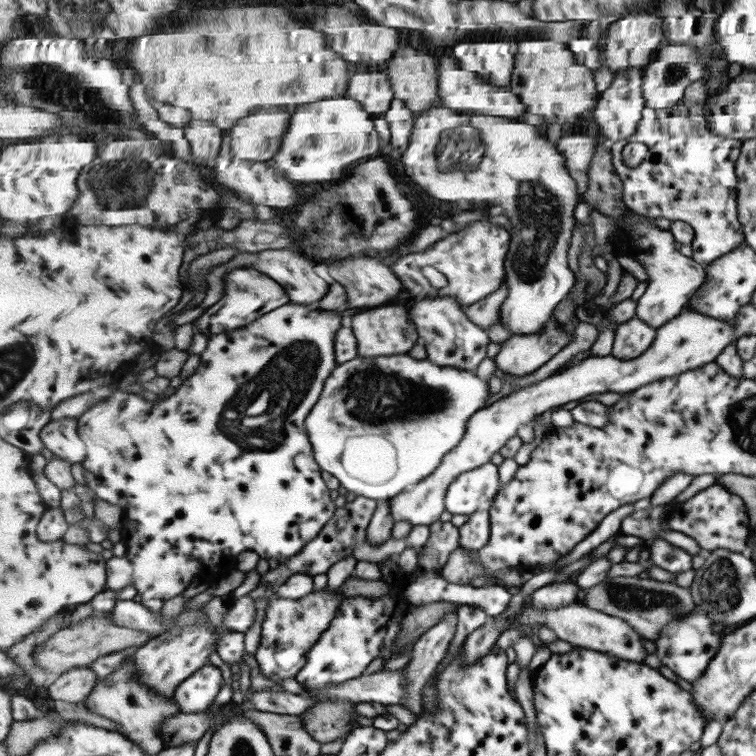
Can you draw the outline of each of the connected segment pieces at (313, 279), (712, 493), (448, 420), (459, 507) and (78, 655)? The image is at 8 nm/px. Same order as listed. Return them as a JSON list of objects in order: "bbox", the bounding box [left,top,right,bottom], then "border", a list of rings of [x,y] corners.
[{"bbox":[253,250,329,304],"border":[[[300,250],[261,251],[253,266],[279,282],[295,304],[315,304],[329,292],[329,284],[315,272],[315,261]]]},{"bbox":[668,484,749,554],"border":[[[714,484],[699,491],[697,495],[685,501],[682,506],[683,520],[693,520],[693,522],[685,524],[685,522],[681,522],[681,514],[675,514],[675,523],[673,523],[673,518],[668,520],[669,527],[697,540],[705,554],[719,549],[743,553],[746,549],[746,538],[749,533],[748,515],[739,496],[721,485]]]},{"bbox":[307,354,493,502],"border":[[[407,354],[379,356],[379,358],[355,358],[351,362],[341,364],[339,370],[335,370],[335,374],[331,374],[331,378],[327,380],[327,390],[323,390],[323,398],[319,400],[319,404],[315,405],[315,410],[307,418],[307,434],[309,434],[313,450],[315,450],[315,460],[319,462],[323,471],[331,472],[335,478],[339,479],[342,491],[352,492],[356,497],[390,502],[408,488],[419,485],[419,482],[425,480],[439,468],[443,458],[446,458],[451,450],[457,448],[463,437],[466,436],[470,418],[479,410],[486,408],[485,404],[491,396],[493,394],[491,394],[489,382],[485,381],[483,377],[479,377],[477,373],[452,366],[439,366],[438,363],[431,362],[428,358],[419,360],[413,356],[407,356]]]},{"bbox":[446,462,502,517],"border":[[[488,462],[455,480],[446,495],[446,510],[469,517],[480,510],[490,510],[502,488],[499,465]]]},{"bbox":[35,615,152,674],"border":[[[92,615],[79,622],[62,628],[53,637],[49,638],[35,654],[37,666],[50,672],[63,674],[68,670],[79,667],[91,667],[93,662],[101,656],[105,656],[126,648],[142,647],[150,642],[152,637],[145,632],[124,628],[116,624],[109,615]]]}]

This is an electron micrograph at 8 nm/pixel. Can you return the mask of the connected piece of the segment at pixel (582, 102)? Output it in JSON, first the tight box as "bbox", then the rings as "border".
{"bbox":[509,40,600,124],"border":[[[524,40],[516,53],[516,67],[509,90],[515,92],[525,104],[529,114],[537,114],[551,124],[575,122],[581,114],[595,110],[600,93],[594,71],[581,66],[569,44],[553,40]]]}

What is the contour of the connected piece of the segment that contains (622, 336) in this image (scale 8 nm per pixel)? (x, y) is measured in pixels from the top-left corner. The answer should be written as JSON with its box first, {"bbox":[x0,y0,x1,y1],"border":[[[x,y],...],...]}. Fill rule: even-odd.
{"bbox":[611,316,655,361],"border":[[[633,316],[617,326],[611,354],[626,361],[639,358],[655,342],[655,336],[655,327]]]}

